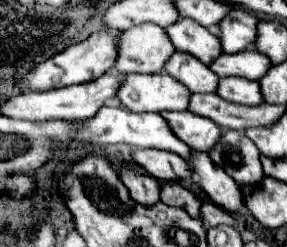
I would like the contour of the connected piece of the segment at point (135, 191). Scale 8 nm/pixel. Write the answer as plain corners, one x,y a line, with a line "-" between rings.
122,166
120,172
120,180
124,182
124,186
130,192
130,198
138,204
144,206
152,206
156,202
160,202
160,180
152,178
152,176
144,176
142,172
134,170
132,166

